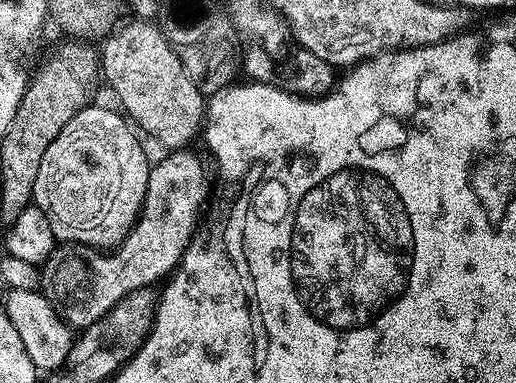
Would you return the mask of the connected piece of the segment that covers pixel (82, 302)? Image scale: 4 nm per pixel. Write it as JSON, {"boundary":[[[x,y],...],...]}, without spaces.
{"boundary":[[[173,149],[166,159],[161,159],[149,168],[147,193],[141,206],[141,216],[137,224],[129,230],[129,236],[113,250],[88,247],[82,243],[66,243],[54,246],[53,252],[45,258],[40,268],[40,286],[49,292],[60,307],[66,322],[79,329],[89,327],[118,303],[127,293],[148,288],[156,279],[170,272],[180,263],[185,248],[198,230],[197,218],[201,215],[201,206],[209,195],[209,179],[205,176],[205,167],[193,149]]]}

